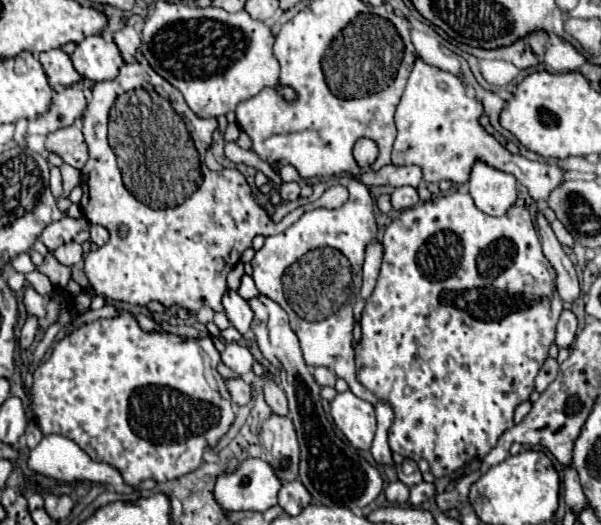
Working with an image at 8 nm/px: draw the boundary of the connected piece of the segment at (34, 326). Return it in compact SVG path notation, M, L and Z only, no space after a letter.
M28 317L21 330L21 338L19 337L19 345L21 348L27 349L33 343L35 335L38 331L38 323L36 317Z

